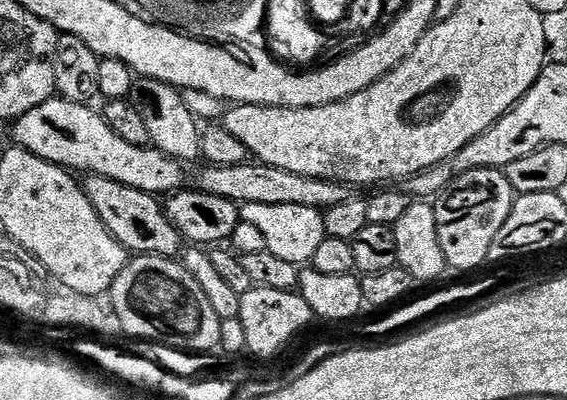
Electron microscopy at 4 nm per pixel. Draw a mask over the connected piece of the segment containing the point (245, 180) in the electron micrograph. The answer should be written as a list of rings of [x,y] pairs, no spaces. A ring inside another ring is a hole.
[[[247,162],[240,166],[203,167],[198,176],[197,191],[228,198],[233,204],[259,204],[260,206],[308,206],[325,210],[350,199],[352,192],[347,185],[324,178],[308,178],[304,174],[292,174],[292,170],[280,170],[261,162]]]

